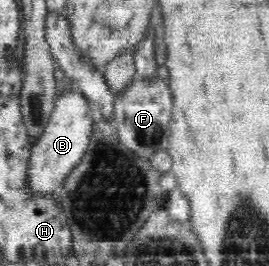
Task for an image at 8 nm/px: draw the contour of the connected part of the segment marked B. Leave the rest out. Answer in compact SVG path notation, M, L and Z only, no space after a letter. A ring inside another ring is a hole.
M64 92L55 100L55 107L44 132L33 143L28 158L28 191L33 196L55 195L62 188L63 180L76 168L87 151L93 130L92 110L88 98L78 92Z

